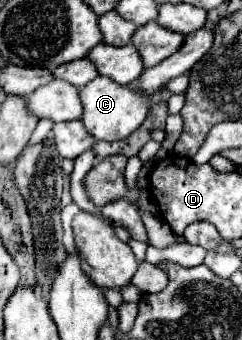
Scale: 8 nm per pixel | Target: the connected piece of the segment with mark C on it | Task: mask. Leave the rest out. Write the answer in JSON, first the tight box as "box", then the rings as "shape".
{"box":[80,76,152,140],"shape":[[[106,76],[94,78],[90,84],[86,84],[80,90],[80,98],[84,104],[82,122],[90,134],[94,134],[96,140],[124,140],[134,130],[142,126],[142,122],[148,116],[148,110],[152,106],[152,100],[148,94],[140,94],[134,86],[128,84],[116,84],[114,80]]]}

